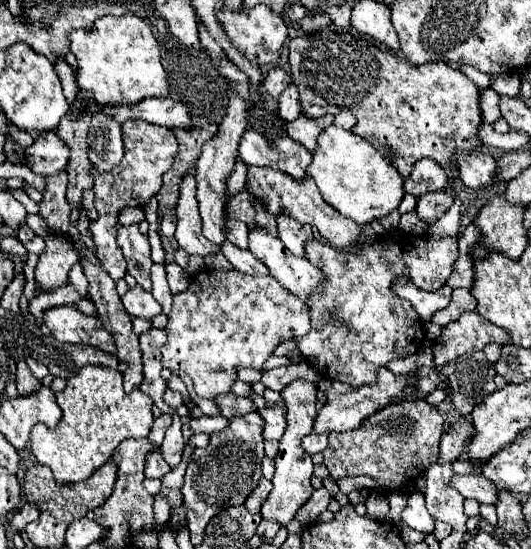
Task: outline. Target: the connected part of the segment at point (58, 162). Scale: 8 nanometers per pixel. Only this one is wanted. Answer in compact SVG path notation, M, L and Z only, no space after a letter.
M53 131L43 133L39 139L35 139L35 143L29 149L25 149L27 167L41 177L57 175L67 165L69 159L67 151L69 149L65 149L65 143L57 139Z

